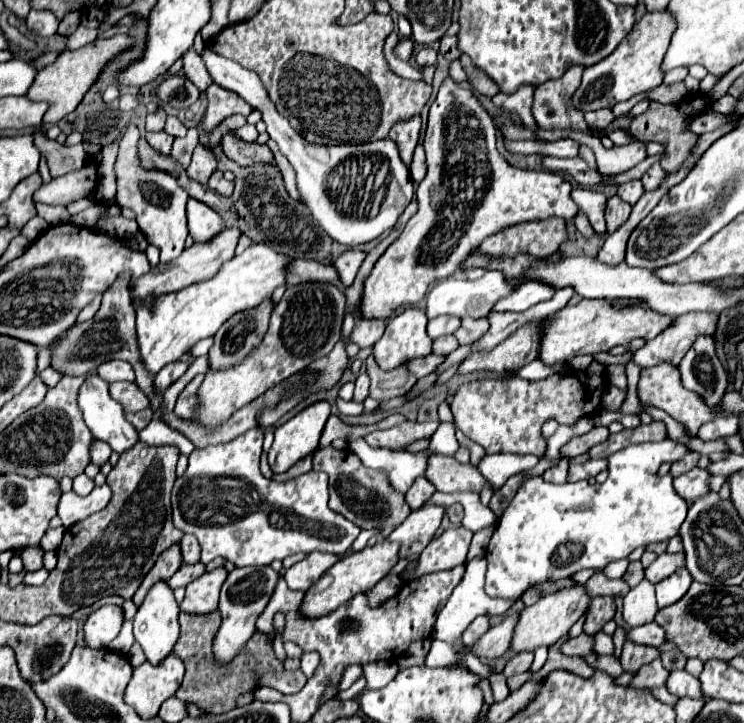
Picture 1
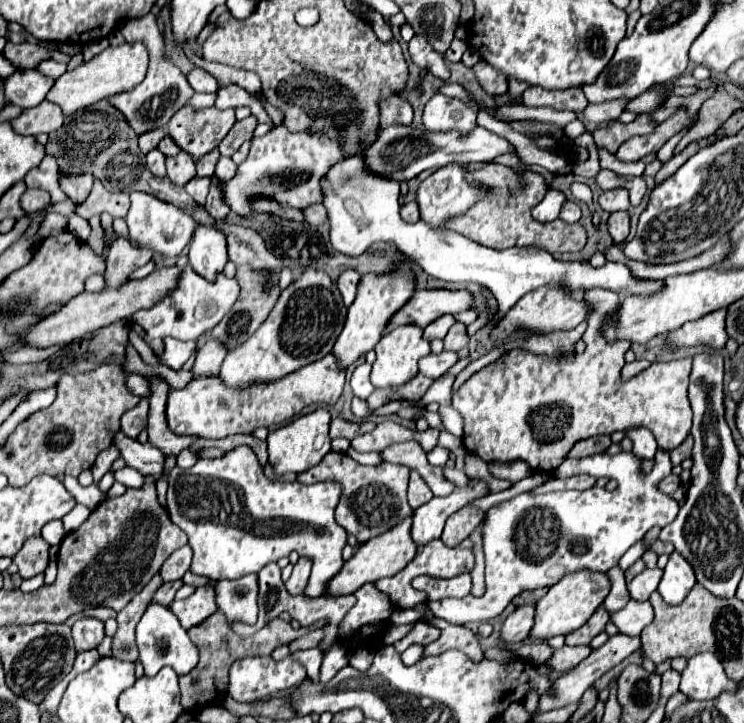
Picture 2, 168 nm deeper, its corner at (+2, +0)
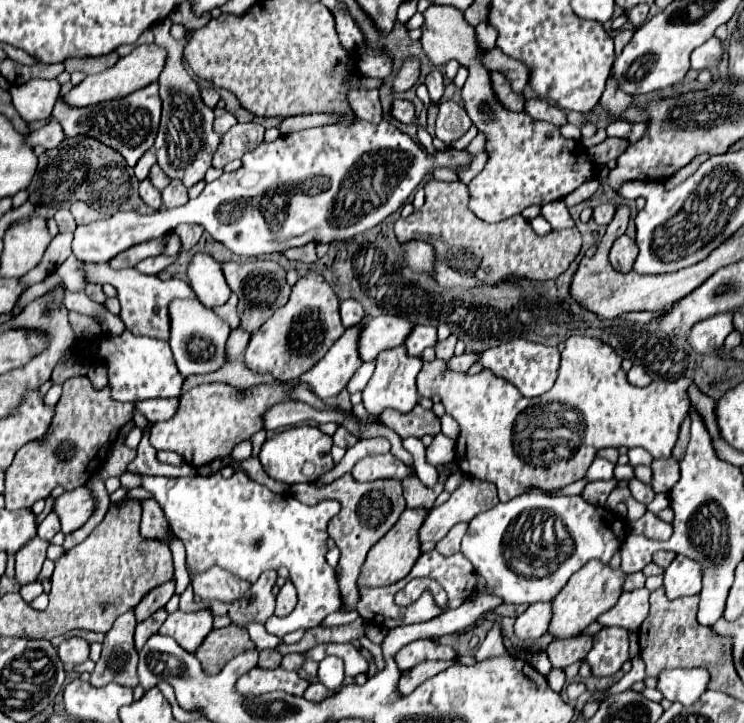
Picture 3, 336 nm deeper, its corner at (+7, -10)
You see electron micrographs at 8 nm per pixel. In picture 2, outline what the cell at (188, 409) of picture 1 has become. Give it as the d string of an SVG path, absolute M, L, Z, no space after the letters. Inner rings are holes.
M330 353L296 373L272 383L254 383L242 391L228 389L220 377L192 379L184 389L172 389L166 403L168 427L176 435L198 435L204 439L220 439L234 433L252 433L258 427L280 425L298 415L310 403L336 403L346 383L346 371L338 369L338 361Z

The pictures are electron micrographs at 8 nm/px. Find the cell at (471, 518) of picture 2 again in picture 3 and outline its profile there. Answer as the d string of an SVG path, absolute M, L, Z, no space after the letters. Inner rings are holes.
M467 523L455 525L455 527L437 543L437 551L439 551L441 555L453 555L453 553L457 553L465 531L467 531Z

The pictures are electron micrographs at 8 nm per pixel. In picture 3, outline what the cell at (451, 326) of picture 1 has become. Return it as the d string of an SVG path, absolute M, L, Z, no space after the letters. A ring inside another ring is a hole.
M413 325L413 331L409 333L409 339L405 339L403 347L407 349L407 355L419 357L425 347L435 347L437 343L437 329L431 325Z

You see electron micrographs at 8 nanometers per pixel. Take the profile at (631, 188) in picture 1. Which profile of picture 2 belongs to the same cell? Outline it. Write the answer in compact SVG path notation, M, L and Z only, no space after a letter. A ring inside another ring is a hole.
M612 189L612 191L604 191L600 195L598 203L608 213L612 213L612 211L626 211L630 207L630 197L628 197L626 189Z

